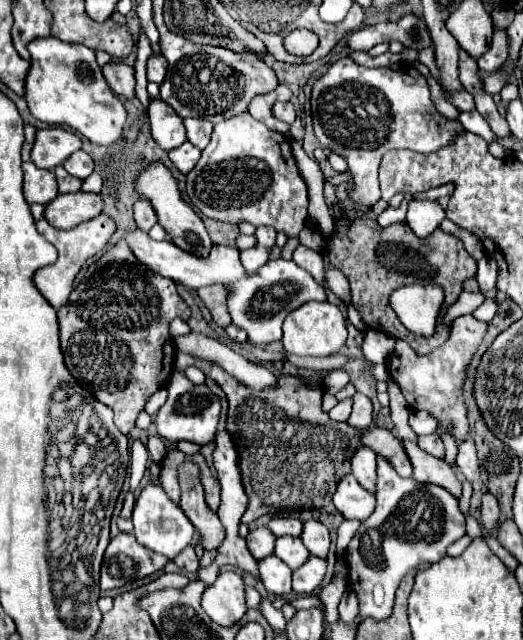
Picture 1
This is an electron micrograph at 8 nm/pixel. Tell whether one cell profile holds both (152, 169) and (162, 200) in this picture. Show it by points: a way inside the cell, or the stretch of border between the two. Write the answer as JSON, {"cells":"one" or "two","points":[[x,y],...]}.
{"cells":"one","points":[[158,185]]}

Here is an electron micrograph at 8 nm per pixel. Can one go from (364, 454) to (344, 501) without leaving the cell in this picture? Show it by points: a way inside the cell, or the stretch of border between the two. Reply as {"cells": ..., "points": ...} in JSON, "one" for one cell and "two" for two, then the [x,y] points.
{"cells":"two","points":[[351,473],[353,473],[353,476],[363,488],[375,493]]}

